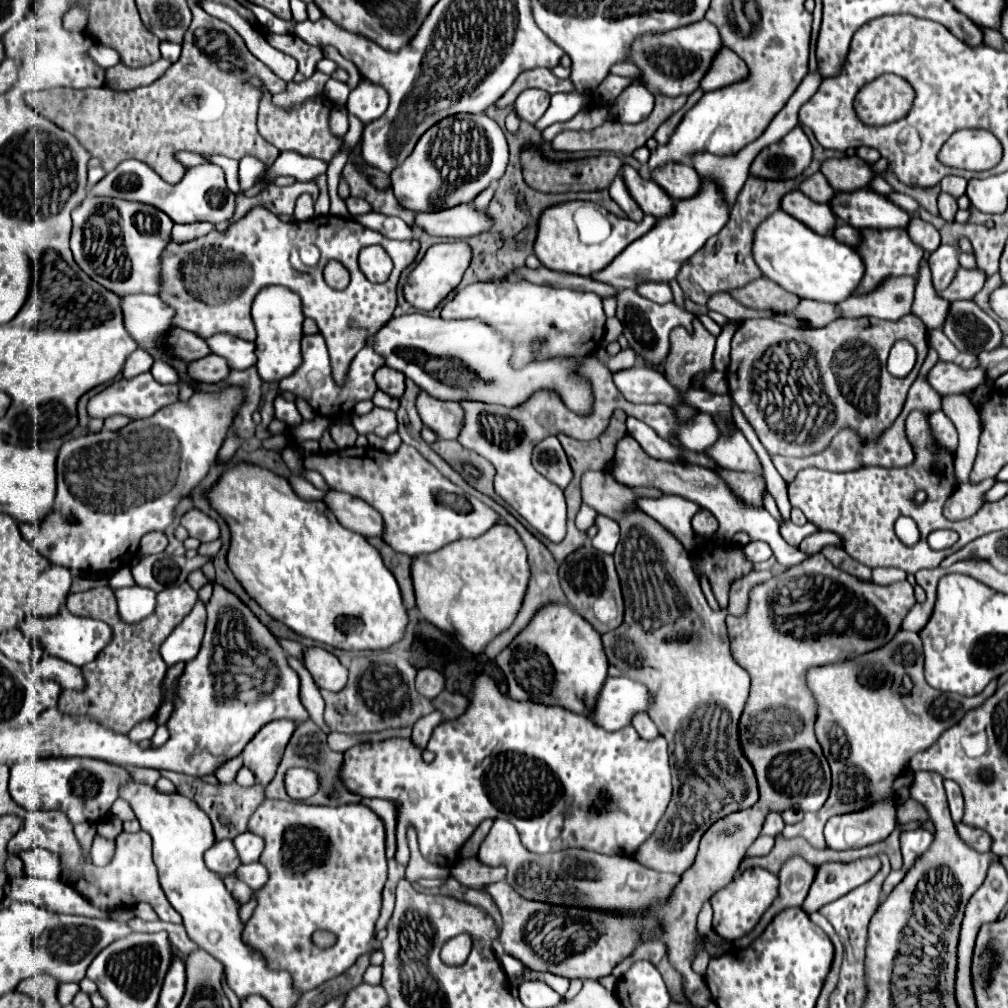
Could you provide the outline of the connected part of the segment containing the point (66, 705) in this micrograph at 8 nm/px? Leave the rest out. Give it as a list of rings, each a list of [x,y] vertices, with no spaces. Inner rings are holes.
[[[188,582],[172,586],[172,588],[164,588],[158,594],[156,612],[150,618],[146,618],[142,624],[138,624],[136,628],[128,628],[118,618],[116,598],[108,586],[70,594],[66,600],[66,608],[74,616],[106,622],[112,628],[112,640],[96,656],[94,662],[82,666],[82,672],[88,680],[88,688],[82,692],[62,690],[58,708],[66,714],[88,714],[118,734],[128,734],[138,722],[154,718],[154,714],[158,712],[162,704],[160,684],[168,670],[158,648],[172,634],[172,630],[190,614],[196,598],[198,594]]]

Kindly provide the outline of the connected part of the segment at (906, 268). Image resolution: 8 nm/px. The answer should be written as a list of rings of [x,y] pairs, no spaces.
[[[866,228],[860,230],[860,233],[864,236],[864,240],[856,248],[856,252],[862,256],[862,260],[866,264],[866,274],[864,274],[862,284],[856,290],[856,294],[870,292],[886,276],[914,276],[920,270],[920,262],[922,262],[924,252],[922,252],[920,246],[916,246],[910,240],[910,236],[905,229],[893,228],[880,232],[880,230]]]

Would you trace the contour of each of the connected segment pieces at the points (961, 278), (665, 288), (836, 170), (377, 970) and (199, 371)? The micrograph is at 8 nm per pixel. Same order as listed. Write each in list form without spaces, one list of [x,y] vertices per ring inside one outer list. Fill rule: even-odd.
[[[960,268],[956,278],[952,280],[952,284],[944,290],[938,292],[940,298],[952,302],[952,300],[972,300],[974,294],[984,286],[984,272],[982,270],[964,270]]]
[[[640,284],[640,288],[636,292],[656,304],[674,302],[674,296],[672,296],[672,290],[668,284]]]
[[[858,156],[842,158],[842,160],[826,160],[822,164],[822,174],[828,178],[834,190],[838,192],[856,192],[862,188],[870,188],[874,180],[874,172],[868,162]]]
[[[371,965],[364,973],[363,980],[370,985],[379,985],[382,978],[381,966]]]
[[[210,354],[210,356],[206,356],[206,358],[194,360],[194,362],[188,366],[188,374],[190,374],[194,380],[208,382],[208,384],[218,384],[218,382],[222,382],[222,380],[230,374],[230,366],[228,366],[228,362],[226,362],[222,356]]]

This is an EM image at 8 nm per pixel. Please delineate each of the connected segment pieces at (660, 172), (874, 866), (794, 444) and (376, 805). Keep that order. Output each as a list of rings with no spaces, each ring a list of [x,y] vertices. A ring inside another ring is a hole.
[[[666,164],[654,170],[652,178],[672,196],[672,200],[688,200],[702,188],[702,176],[688,164]]]
[[[862,858],[850,864],[830,862],[822,864],[816,870],[816,878],[810,887],[802,908],[808,914],[818,912],[824,904],[830,904],[850,890],[858,888],[860,884],[868,882],[878,870],[880,860],[878,858]]]
[[[906,314],[898,322],[878,318],[838,318],[818,330],[790,328],[778,322],[744,322],[732,338],[732,356],[728,366],[730,396],[748,424],[756,430],[770,456],[810,456],[824,450],[840,428],[850,426],[864,438],[872,438],[886,430],[902,412],[908,388],[916,380],[926,356],[928,328],[924,328],[924,322],[916,314]],[[898,340],[908,340],[918,352],[916,366],[906,378],[896,378],[886,370],[888,352]]]
[[[366,798],[362,800],[364,804],[368,804],[370,810],[374,810],[384,826],[386,826],[386,856],[388,860],[394,858],[396,852],[396,816],[398,816],[398,804],[396,802],[386,802],[380,798]]]

